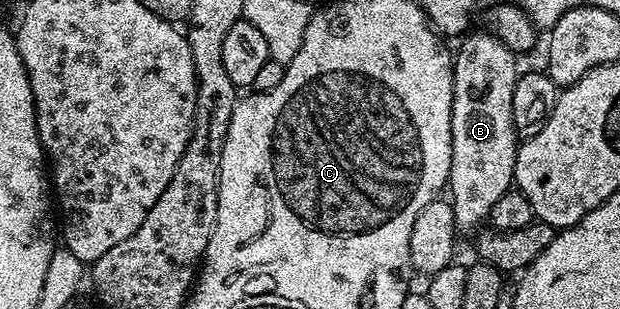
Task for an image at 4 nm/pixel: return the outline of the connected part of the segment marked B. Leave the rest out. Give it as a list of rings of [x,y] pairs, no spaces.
[[[484,30],[476,31],[470,31],[460,41],[462,44],[457,52],[455,48],[453,56],[453,149],[447,196],[453,206],[455,226],[461,234],[480,229],[488,221],[491,206],[514,187],[515,158],[519,147],[511,114],[511,98],[515,98],[515,82],[519,75],[518,57],[497,36]]]

